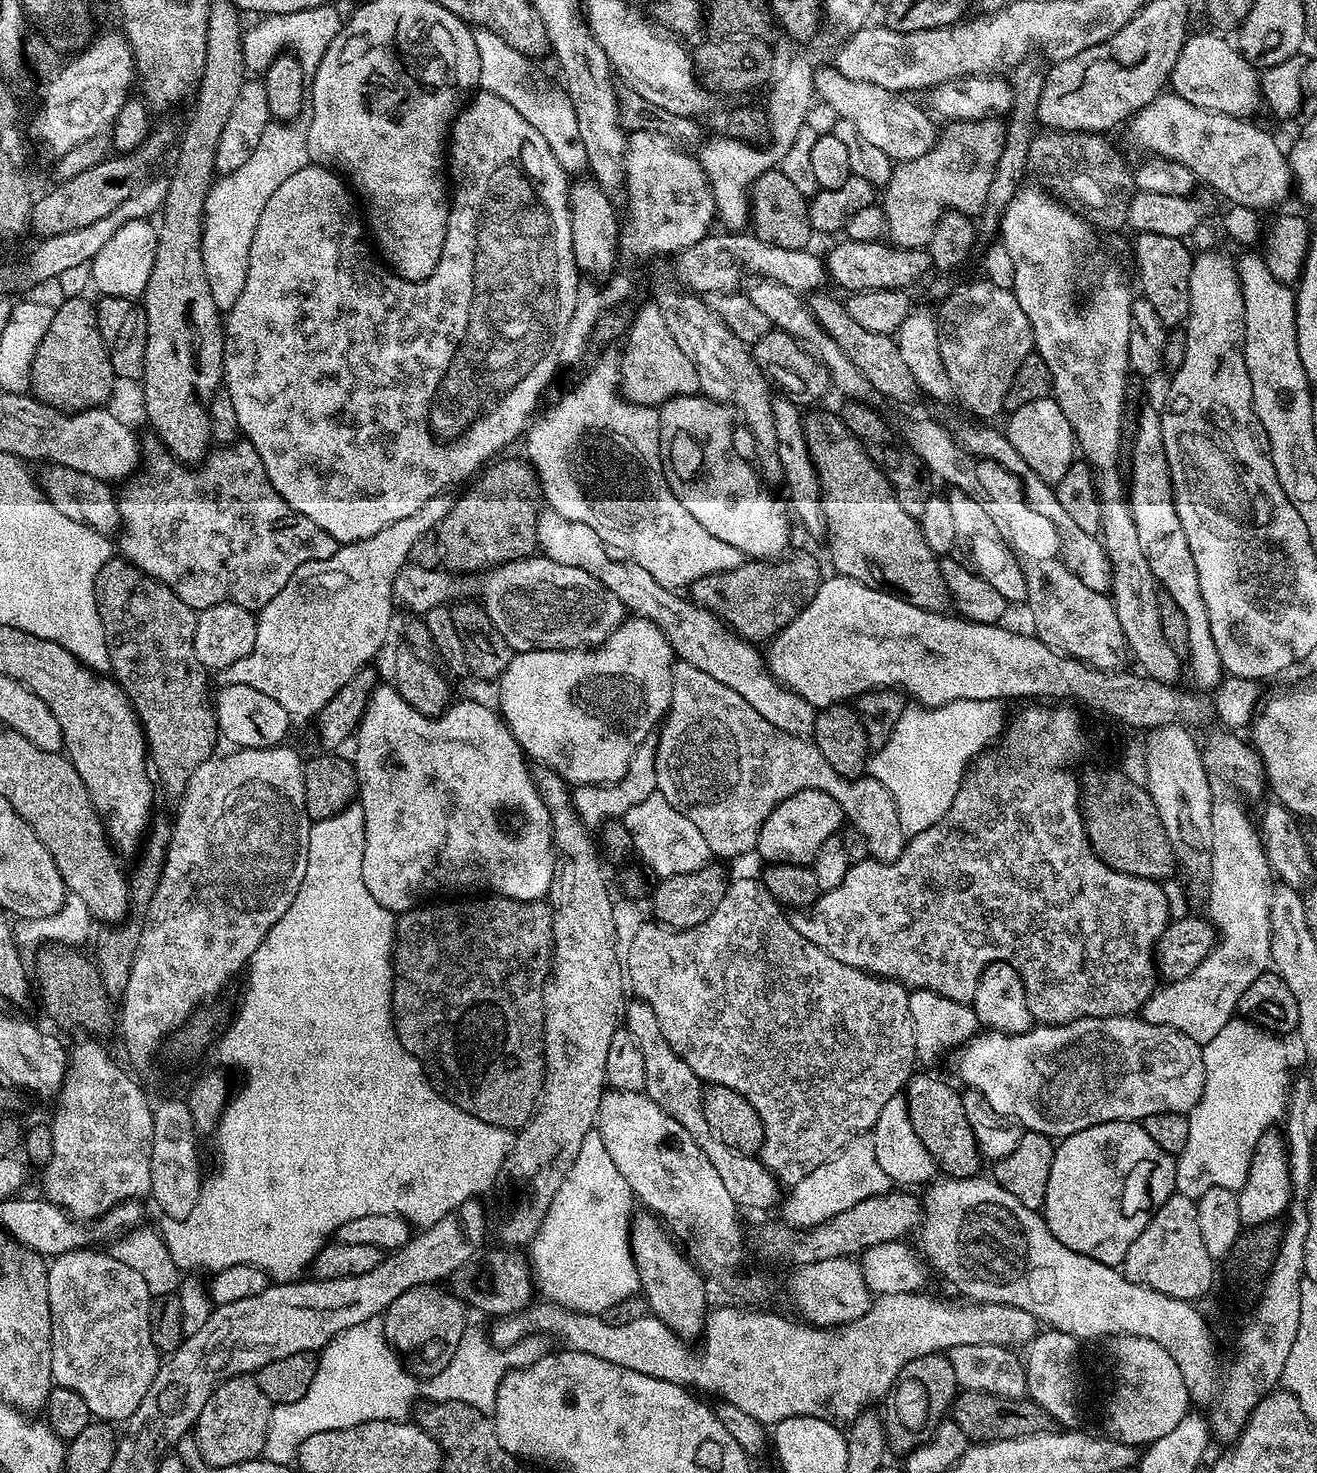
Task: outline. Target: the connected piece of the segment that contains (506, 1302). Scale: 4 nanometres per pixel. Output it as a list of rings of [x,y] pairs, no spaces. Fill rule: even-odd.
[[[500,1250],[504,1252],[488,1252],[477,1255],[475,1260],[464,1264],[450,1277],[451,1295],[463,1300],[469,1309],[477,1308],[491,1318],[514,1316],[524,1311],[533,1303],[534,1277],[530,1260],[520,1250]],[[488,1252],[488,1253],[487,1253]],[[485,1255],[485,1256],[484,1256]]]

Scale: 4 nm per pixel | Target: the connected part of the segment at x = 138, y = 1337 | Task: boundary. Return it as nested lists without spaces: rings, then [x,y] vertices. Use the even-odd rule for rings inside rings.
[[[96,1246],[70,1250],[51,1257],[48,1264],[48,1302],[52,1319],[52,1379],[59,1387],[82,1394],[93,1417],[105,1422],[123,1422],[138,1410],[150,1382],[162,1363],[150,1338],[150,1306],[154,1297],[142,1275]]]

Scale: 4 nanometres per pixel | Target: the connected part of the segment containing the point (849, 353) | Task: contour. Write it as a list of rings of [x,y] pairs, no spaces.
[[[817,290],[807,297],[808,309],[814,314],[814,318],[838,342],[842,354],[854,362],[854,366],[866,378],[869,389],[873,393],[881,392],[888,400],[912,400],[918,395],[918,389],[914,382],[914,374],[906,366],[902,354],[898,354],[898,346],[892,336],[886,334],[874,334],[874,330],[866,330],[858,326],[854,318],[850,318],[847,303],[843,299],[835,300],[827,296],[827,291]]]

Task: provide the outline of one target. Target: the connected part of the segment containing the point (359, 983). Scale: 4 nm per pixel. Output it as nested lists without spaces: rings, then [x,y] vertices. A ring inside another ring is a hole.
[[[359,802],[347,804],[334,818],[315,821],[310,830],[310,842],[308,843],[308,857],[306,858],[306,878],[302,878],[302,886],[298,886],[298,894],[294,894],[294,902],[290,902],[290,910],[274,922],[274,926],[262,938],[258,950],[254,950],[252,959],[246,965],[248,981],[244,984],[244,997],[240,1000],[240,1009],[236,1012],[236,1017],[228,1024],[228,1029],[224,1032],[224,1037],[220,1040],[220,1060],[224,1064],[237,1064],[244,1071],[244,1085],[240,1089],[235,1089],[234,1095],[229,1099],[228,1105],[224,1108],[220,1120],[214,1129],[216,1136],[216,1156],[214,1168],[220,1172],[220,1216],[232,1216],[232,1248],[236,1248],[236,1260],[243,1260],[245,1264],[253,1264],[255,1268],[261,1268],[268,1275],[269,1281],[277,1284],[291,1284],[293,1280],[299,1280],[305,1275],[306,1269],[311,1265],[312,1260],[318,1254],[318,1250],[324,1247],[326,1241],[335,1233],[338,1226],[350,1222],[350,1218],[366,1218],[366,1214],[394,1214],[403,1216],[409,1224],[417,1229],[423,1230],[430,1227],[434,1222],[446,1218],[458,1206],[462,1206],[473,1198],[479,1197],[479,1192],[484,1192],[501,1175],[504,1167],[504,1159],[510,1154],[514,1132],[511,1128],[499,1128],[490,1126],[478,1118],[474,1118],[466,1110],[454,1106],[449,1100],[445,1100],[439,1091],[434,1087],[431,1080],[424,1075],[424,1068],[411,1056],[402,1046],[398,1034],[392,1025],[392,943],[396,937],[396,916],[390,910],[386,910],[378,902],[374,902],[374,894],[366,890],[366,882],[362,882],[362,850],[364,849],[364,815],[362,806]]]

